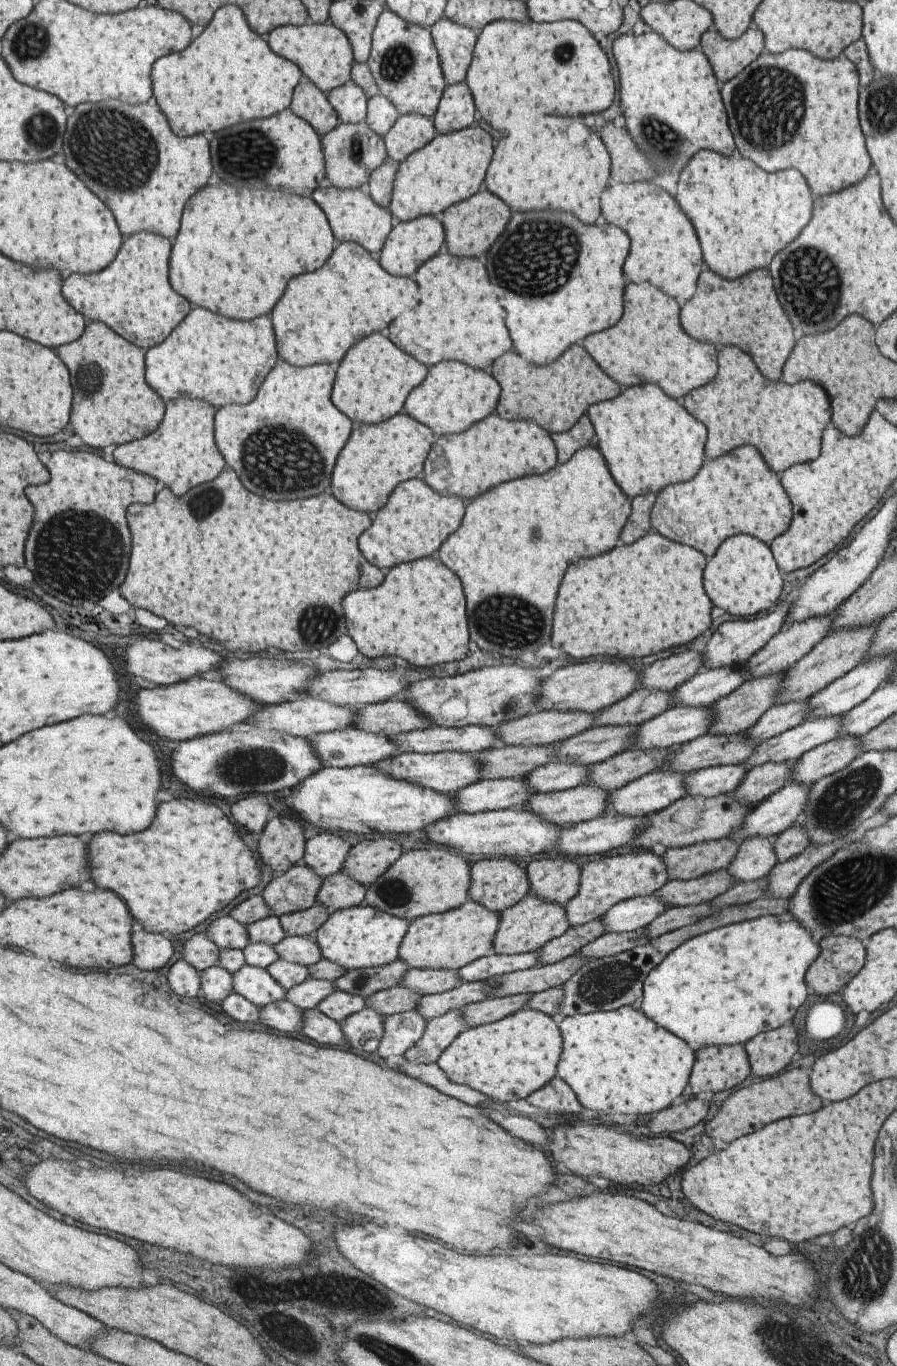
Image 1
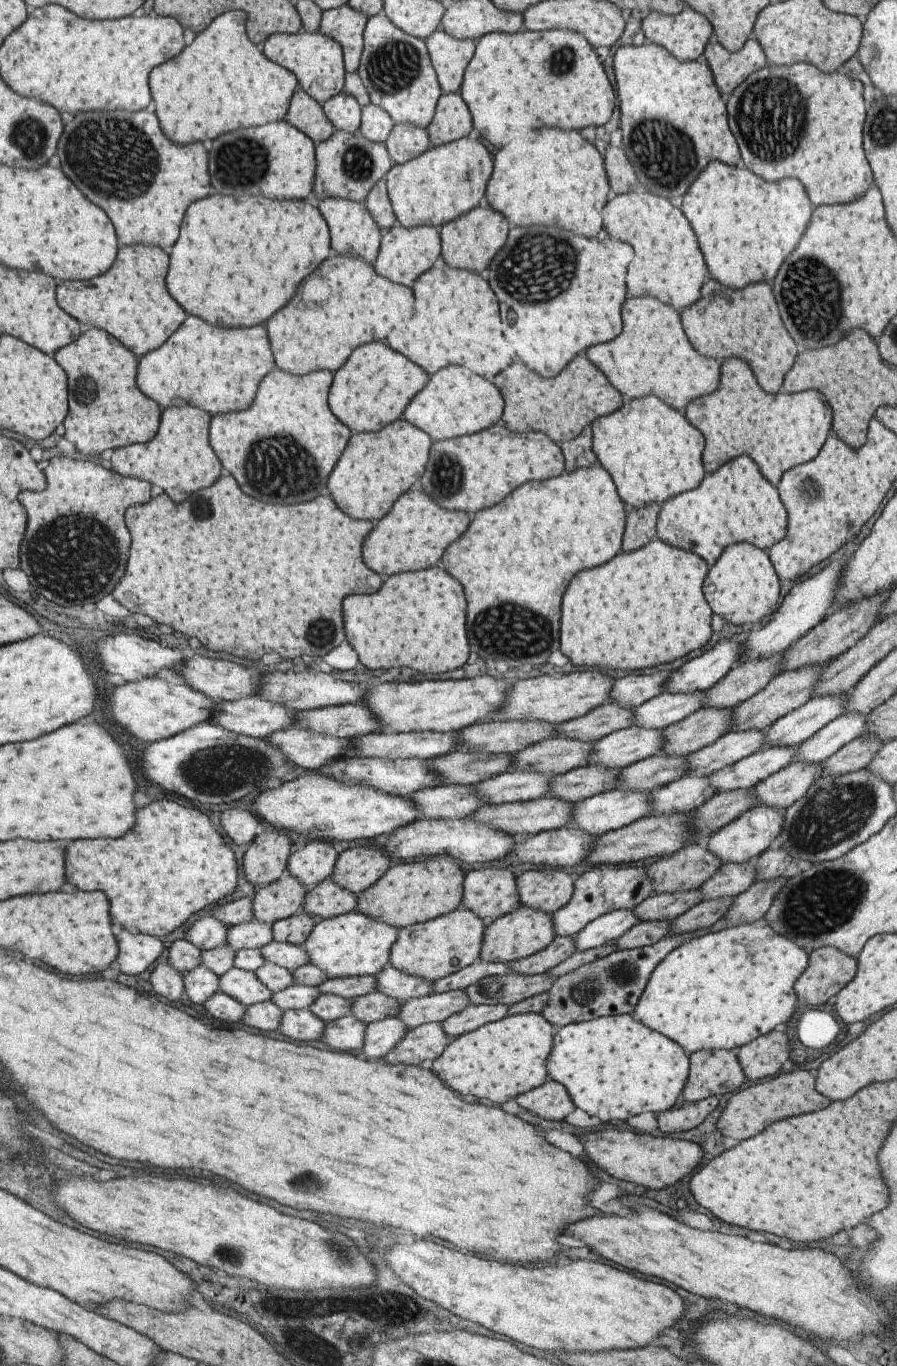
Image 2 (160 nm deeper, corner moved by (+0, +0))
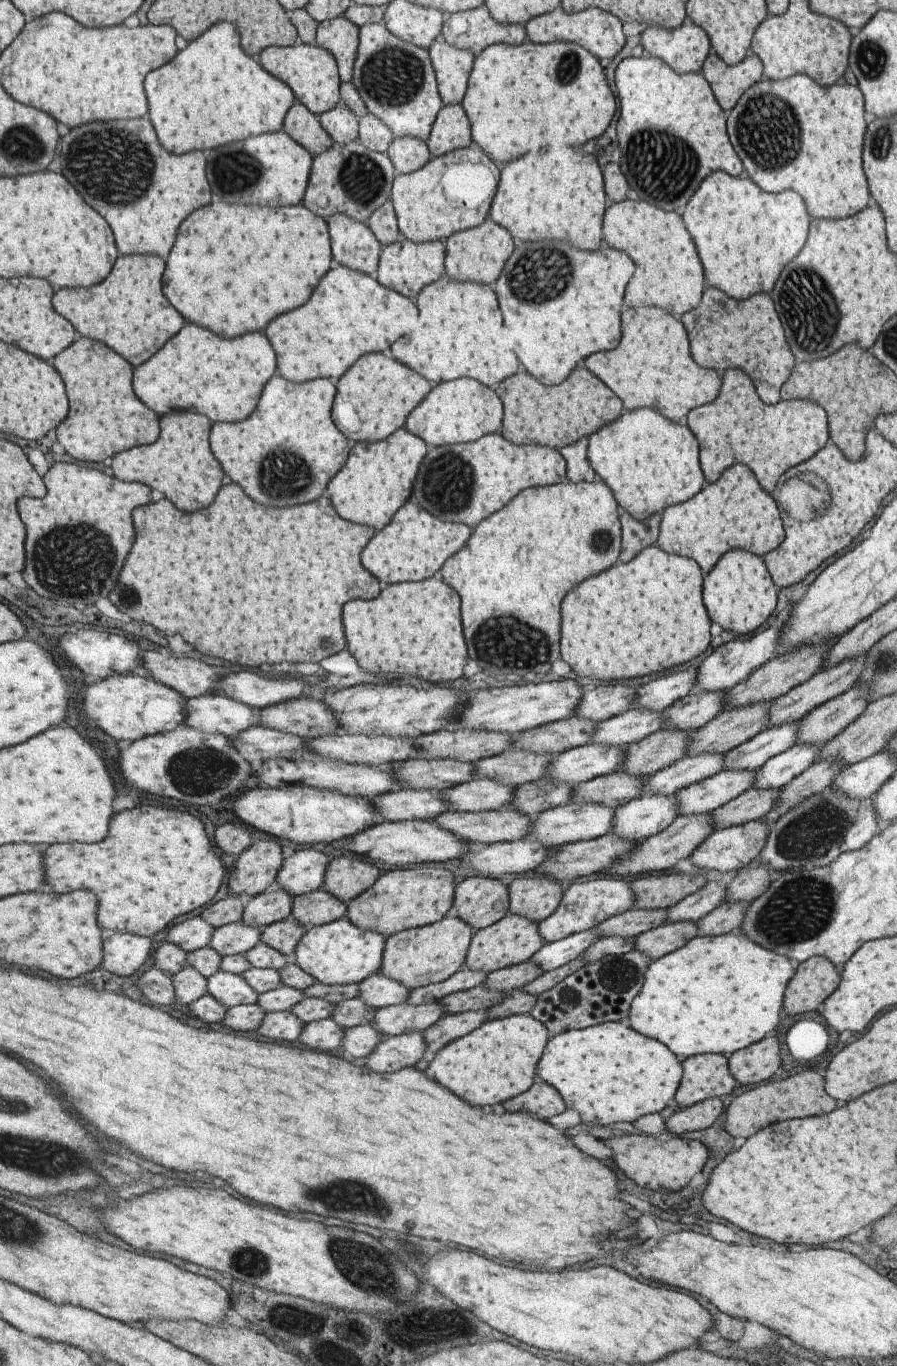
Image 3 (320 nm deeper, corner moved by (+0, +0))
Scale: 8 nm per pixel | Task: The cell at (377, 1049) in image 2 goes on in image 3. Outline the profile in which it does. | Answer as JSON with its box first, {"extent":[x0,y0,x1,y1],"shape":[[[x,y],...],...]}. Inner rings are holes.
{"extent":[338,1024,382,1058],"shape":[[[370,1024],[357,1025],[344,1029],[338,1050],[349,1054],[351,1058],[366,1057],[381,1040],[382,1035]]]}

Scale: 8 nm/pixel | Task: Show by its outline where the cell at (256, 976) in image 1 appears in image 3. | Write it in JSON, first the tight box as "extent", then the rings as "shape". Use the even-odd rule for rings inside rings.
{"extent":[206,970,258,1009],"shape":[[[221,970],[208,976],[206,982],[206,993],[227,1009],[235,1005],[253,1004],[258,995],[241,976]]]}

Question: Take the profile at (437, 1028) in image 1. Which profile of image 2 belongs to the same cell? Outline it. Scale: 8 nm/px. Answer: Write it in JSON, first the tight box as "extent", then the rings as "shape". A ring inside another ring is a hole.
{"extent":[382,1023,450,1066],"shape":[[[425,1023],[407,1029],[398,1044],[382,1056],[382,1060],[391,1065],[422,1066],[424,1061],[431,1062],[437,1058],[450,1040],[439,1023]]]}

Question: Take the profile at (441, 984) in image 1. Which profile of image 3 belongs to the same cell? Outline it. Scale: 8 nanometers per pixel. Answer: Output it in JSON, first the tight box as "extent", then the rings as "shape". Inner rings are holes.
{"extent":[357,973,411,1010],"shape":[[[381,973],[371,974],[370,977],[358,982],[357,986],[359,986],[357,997],[375,1010],[406,1002],[408,992],[411,992],[401,982],[385,978]]]}

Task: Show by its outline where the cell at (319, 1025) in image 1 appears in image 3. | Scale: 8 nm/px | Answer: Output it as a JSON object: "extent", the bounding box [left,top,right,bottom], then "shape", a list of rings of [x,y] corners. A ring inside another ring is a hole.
{"extent":[256,1011,303,1042],"shape":[[[289,1011],[266,1013],[262,1016],[262,1020],[256,1033],[263,1038],[267,1036],[269,1040],[279,1040],[279,1042],[295,1042],[303,1026],[303,1023]]]}

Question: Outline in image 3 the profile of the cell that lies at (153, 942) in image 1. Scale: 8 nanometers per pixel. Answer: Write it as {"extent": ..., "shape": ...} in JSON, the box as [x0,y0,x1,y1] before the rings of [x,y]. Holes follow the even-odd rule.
{"extent":[101,932,149,976],"shape":[[[119,932],[103,940],[101,968],[117,976],[129,976],[147,962],[149,950],[149,937]]]}

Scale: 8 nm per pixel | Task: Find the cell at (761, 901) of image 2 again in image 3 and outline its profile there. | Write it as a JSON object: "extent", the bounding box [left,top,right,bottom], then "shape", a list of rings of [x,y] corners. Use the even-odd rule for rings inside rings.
{"extent":[696,903,746,937],"shape":[[[719,903],[711,912],[696,920],[696,936],[712,937],[730,933],[740,926],[746,909],[742,903]]]}

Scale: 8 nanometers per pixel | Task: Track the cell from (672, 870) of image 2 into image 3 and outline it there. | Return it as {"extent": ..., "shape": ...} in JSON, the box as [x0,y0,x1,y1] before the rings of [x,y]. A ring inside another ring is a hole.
{"extent":[628,870,705,909],"shape":[[[695,870],[694,874],[638,875],[628,883],[632,890],[633,909],[667,909],[705,885],[704,874],[703,871]]]}

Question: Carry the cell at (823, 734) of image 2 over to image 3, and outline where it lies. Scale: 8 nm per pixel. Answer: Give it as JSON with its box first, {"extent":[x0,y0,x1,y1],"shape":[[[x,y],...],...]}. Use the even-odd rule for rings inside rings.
{"extent":[752,745,821,789],"shape":[[[793,745],[766,760],[754,770],[752,786],[755,789],[780,789],[815,762],[821,745]]]}

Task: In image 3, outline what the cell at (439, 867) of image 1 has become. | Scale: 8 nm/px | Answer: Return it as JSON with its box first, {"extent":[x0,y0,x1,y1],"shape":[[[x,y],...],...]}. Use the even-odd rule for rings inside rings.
{"extent":[345,865,454,938],"shape":[[[423,865],[419,866],[419,868],[387,870],[383,876],[379,876],[378,880],[369,889],[358,894],[351,901],[346,902],[345,917],[362,930],[375,931],[386,938],[401,930],[428,925],[442,919],[453,904],[454,890],[452,872],[441,868],[441,866]]]}

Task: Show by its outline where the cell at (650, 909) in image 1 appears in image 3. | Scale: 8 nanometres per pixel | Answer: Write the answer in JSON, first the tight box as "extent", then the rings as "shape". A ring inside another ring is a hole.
{"extent":[528,928,597,972],"shape":[[[594,928],[573,933],[561,940],[545,943],[528,960],[537,964],[543,972],[551,971],[576,957],[580,957],[597,938]]]}

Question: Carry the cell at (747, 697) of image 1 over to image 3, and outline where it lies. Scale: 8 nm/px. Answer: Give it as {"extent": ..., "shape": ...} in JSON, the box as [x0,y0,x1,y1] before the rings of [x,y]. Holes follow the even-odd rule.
{"extent":[617,729,690,778],"shape":[[[657,729],[641,740],[627,743],[622,750],[622,765],[617,771],[644,778],[673,764],[685,756],[690,732]]]}

